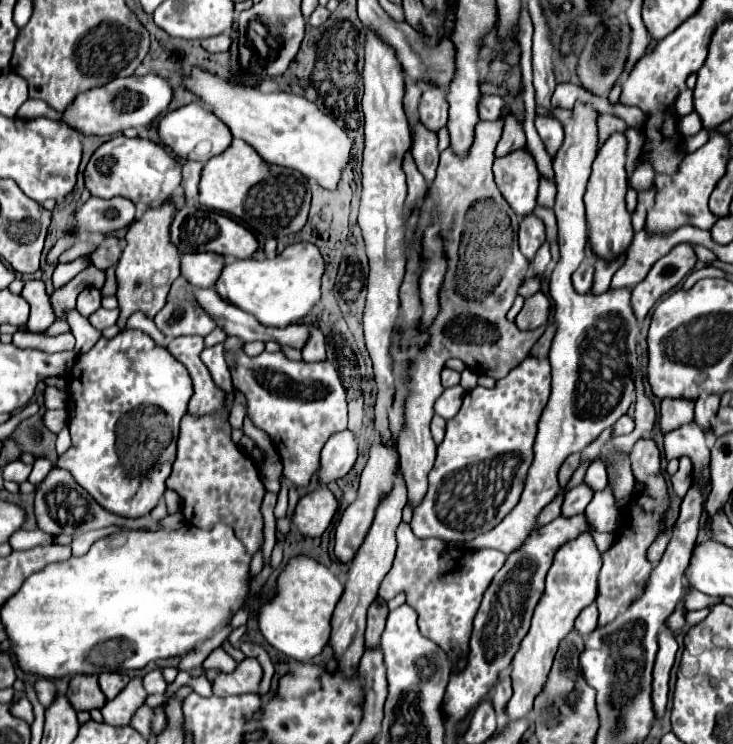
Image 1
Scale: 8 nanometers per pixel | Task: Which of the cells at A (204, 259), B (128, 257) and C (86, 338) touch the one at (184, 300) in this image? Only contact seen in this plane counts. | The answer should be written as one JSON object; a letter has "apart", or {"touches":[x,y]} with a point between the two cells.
{"A":{"touches":[187,281]},"B":{"touches":[167,296]},"C":"apart"}

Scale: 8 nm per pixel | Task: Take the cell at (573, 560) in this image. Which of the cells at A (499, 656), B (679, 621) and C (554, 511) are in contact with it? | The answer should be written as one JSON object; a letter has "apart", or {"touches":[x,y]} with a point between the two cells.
{"A":{"touches":[542,592]},"B":"apart","C":"apart"}

